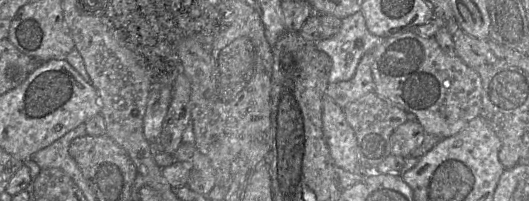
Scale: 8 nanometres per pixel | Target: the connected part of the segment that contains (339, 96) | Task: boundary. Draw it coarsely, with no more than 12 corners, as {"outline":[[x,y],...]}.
{"outline":[[372,52],[348,81],[329,83],[326,94],[341,108],[375,91]]}

